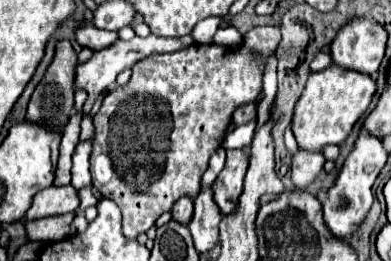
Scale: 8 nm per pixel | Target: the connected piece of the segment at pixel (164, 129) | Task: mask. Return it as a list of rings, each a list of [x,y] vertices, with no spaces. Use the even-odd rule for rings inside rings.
[[[256,26],[246,34],[246,42],[240,50],[230,50],[216,44],[192,44],[178,52],[152,54],[136,62],[128,84],[118,86],[104,98],[94,118],[96,132],[90,154],[90,172],[92,184],[100,190],[100,194],[114,200],[122,210],[122,230],[126,238],[136,238],[138,234],[152,228],[164,212],[172,210],[180,196],[196,198],[196,194],[200,194],[200,178],[208,168],[212,152],[216,152],[224,142],[232,112],[238,106],[256,100],[268,54],[276,52],[278,44],[280,28]],[[254,52],[262,56],[262,62],[252,58]]]

